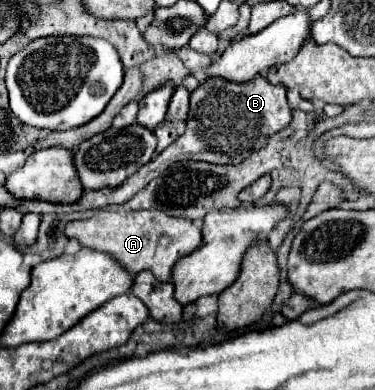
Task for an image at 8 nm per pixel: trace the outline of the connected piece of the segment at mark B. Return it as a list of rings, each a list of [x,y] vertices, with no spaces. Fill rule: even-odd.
[[[255,76],[249,82],[237,84],[227,80],[207,78],[193,94],[191,94],[191,112],[187,120],[187,130],[179,136],[169,148],[161,154],[155,154],[149,164],[145,164],[139,172],[129,176],[125,184],[117,188],[101,188],[97,192],[85,192],[83,198],[75,204],[49,204],[37,200],[23,200],[17,210],[21,214],[35,212],[35,214],[65,214],[75,210],[89,210],[89,208],[103,208],[109,204],[123,204],[133,198],[149,180],[161,176],[171,164],[181,160],[203,160],[211,164],[239,164],[243,162],[251,150],[261,148],[269,136],[283,130],[291,122],[291,110],[285,98],[285,86],[273,86],[261,76]]]

